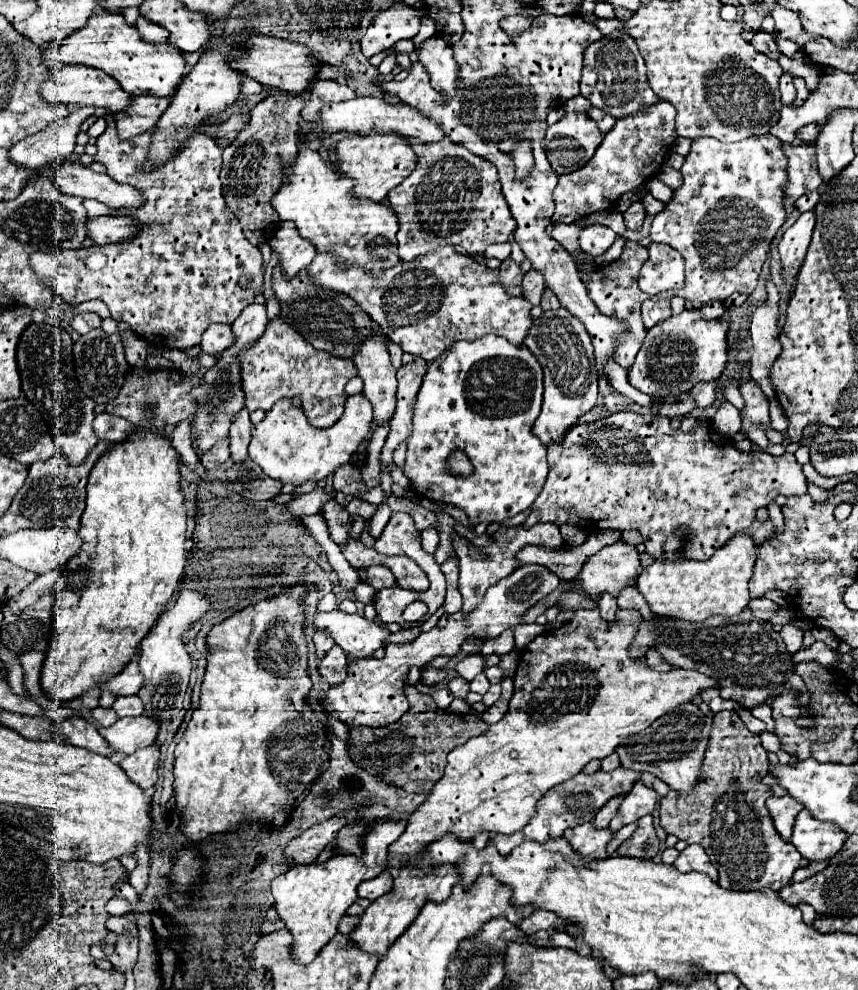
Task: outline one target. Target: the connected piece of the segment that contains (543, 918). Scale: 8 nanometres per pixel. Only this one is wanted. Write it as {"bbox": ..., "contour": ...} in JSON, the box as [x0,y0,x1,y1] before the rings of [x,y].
{"bbox":[517,909,557,933],"contour":[[[535,909],[529,917],[525,917],[517,927],[523,931],[523,933],[537,933],[541,929],[553,929],[557,925],[557,915],[553,915],[551,911],[541,911],[541,909]]]}

